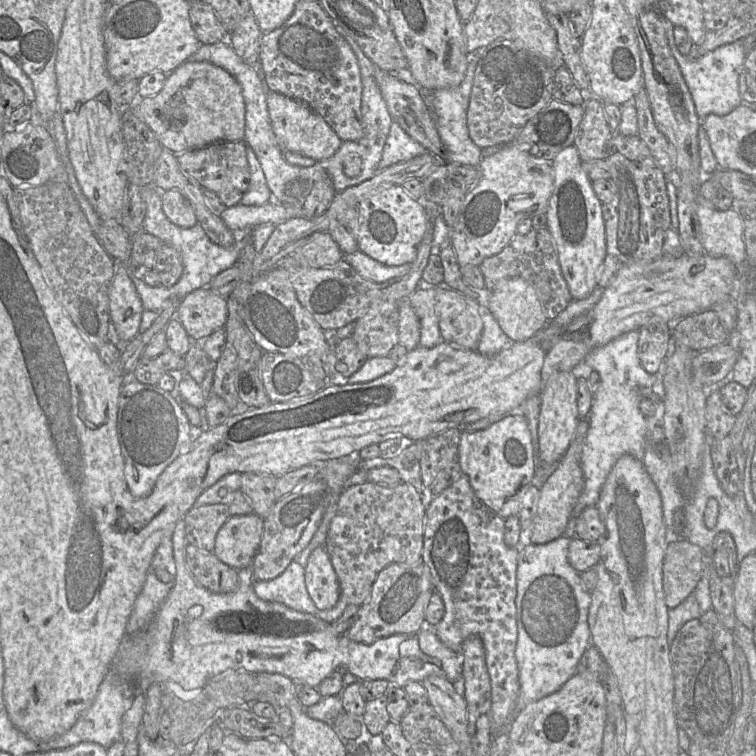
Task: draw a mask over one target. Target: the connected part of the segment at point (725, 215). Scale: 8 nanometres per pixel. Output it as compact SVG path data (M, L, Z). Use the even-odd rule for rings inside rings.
M698 189L698 194L697 194L697 215L698 215L698 219L700 222L700 227L701 227L701 234L702 234L702 242L703 242L703 246L704 249L706 251L707 254L712 255L712 256L724 256L727 257L728 259L730 259L738 268L743 267L743 265L745 264L746 261L746 246L744 243L744 238L743 238L743 221L741 219L741 217L738 215L737 212L735 212L732 208L726 211L720 211L717 210L715 208L712 207L712 205L706 201L703 200L700 196L699 196L699 189Z

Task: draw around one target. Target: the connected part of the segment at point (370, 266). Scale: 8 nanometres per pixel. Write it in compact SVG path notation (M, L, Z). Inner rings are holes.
M360 250L345 255L344 260L349 263L362 278L376 283L384 283L407 274L412 264L406 263L400 266L388 266L374 260Z

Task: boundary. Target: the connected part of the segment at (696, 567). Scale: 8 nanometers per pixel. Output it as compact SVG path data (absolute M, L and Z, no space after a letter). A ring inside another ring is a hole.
M687 540L671 541L663 559L663 591L668 609L680 605L694 592L703 568L702 549Z

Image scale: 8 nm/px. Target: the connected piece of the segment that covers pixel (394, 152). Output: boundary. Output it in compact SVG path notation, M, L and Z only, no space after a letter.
M393 121L378 169L385 169L427 152L429 151L412 138L398 122Z

